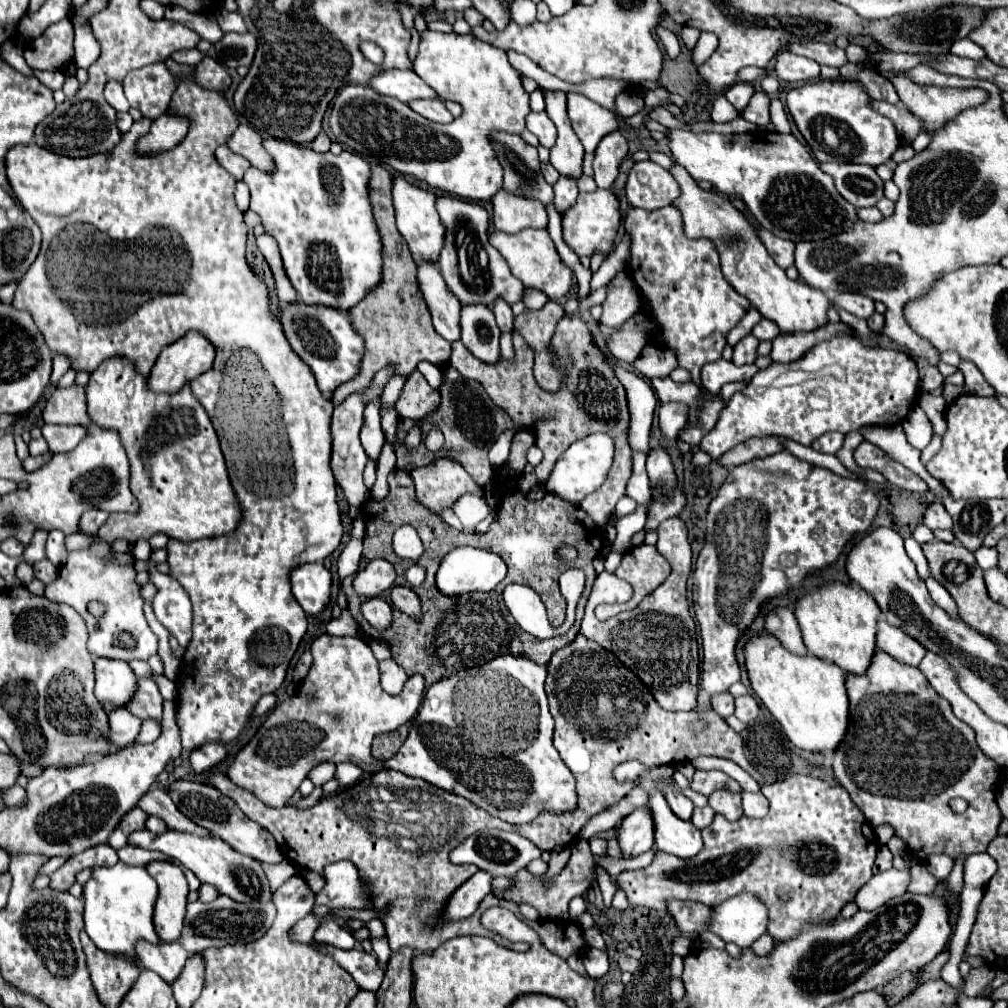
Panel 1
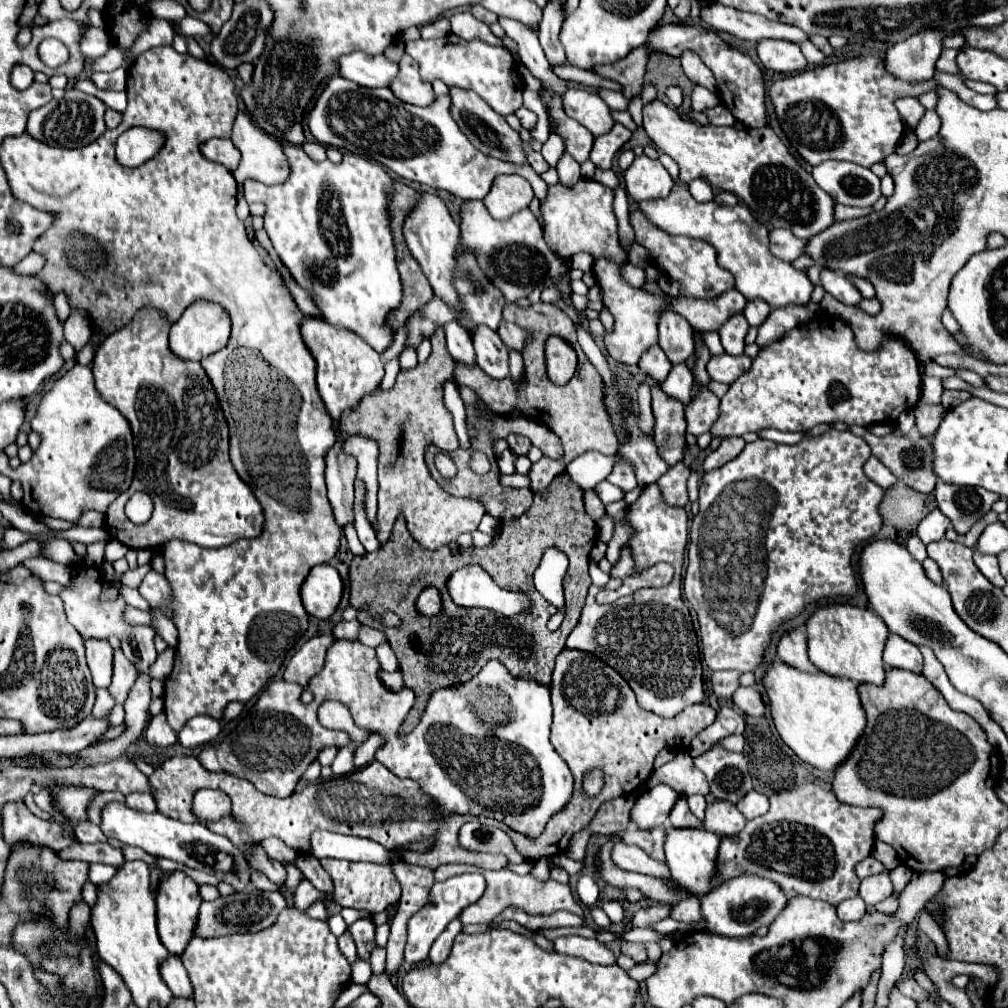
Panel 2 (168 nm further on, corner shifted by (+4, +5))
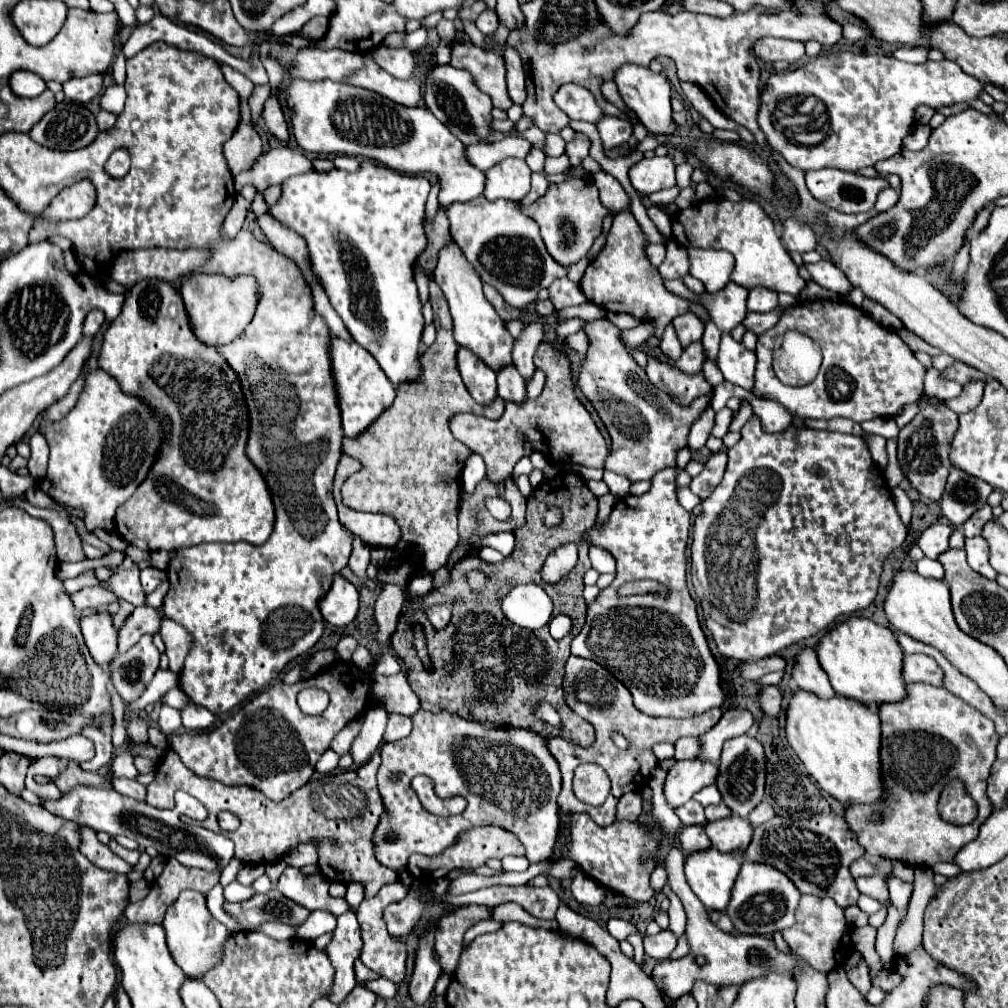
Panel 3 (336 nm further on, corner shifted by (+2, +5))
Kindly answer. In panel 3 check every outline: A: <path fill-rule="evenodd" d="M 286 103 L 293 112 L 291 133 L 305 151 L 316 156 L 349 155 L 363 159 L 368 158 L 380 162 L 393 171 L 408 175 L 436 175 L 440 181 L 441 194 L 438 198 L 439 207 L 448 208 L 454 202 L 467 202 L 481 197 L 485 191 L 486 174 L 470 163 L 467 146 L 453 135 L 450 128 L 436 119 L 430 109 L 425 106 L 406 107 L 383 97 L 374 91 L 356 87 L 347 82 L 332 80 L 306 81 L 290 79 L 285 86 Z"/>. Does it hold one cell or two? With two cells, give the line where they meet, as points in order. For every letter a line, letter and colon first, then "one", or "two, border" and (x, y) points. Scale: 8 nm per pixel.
A: one

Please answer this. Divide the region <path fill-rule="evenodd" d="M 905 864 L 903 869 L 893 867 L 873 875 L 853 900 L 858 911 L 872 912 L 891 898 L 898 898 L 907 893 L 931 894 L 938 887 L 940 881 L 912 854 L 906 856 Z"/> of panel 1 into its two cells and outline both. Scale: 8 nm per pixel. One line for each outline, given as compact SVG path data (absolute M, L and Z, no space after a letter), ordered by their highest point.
M908 854L905 864L906 867L903 869L893 867L891 870L873 875L870 881L856 893L853 900L858 906L858 911L872 912L891 898L907 894L906 890L911 881L910 869L915 864L919 864L919 861L912 854Z
M924 863L915 864L910 869L911 881L908 884L908 894L931 894L940 881L927 870Z

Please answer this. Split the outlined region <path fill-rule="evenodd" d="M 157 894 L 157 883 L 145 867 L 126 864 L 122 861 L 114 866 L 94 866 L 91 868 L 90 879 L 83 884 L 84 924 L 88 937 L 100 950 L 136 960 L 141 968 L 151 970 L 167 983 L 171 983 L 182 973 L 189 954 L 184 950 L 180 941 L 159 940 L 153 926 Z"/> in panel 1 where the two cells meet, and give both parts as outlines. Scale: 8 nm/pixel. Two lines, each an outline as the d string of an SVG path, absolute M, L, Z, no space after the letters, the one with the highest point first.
M119 861L114 866L94 866L90 879L83 884L83 911L88 937L100 950L136 960L136 941L158 942L153 913L158 887L145 867Z
M144 939L136 941L135 954L141 968L153 971L167 983L174 982L182 973L189 955L180 941L153 943Z

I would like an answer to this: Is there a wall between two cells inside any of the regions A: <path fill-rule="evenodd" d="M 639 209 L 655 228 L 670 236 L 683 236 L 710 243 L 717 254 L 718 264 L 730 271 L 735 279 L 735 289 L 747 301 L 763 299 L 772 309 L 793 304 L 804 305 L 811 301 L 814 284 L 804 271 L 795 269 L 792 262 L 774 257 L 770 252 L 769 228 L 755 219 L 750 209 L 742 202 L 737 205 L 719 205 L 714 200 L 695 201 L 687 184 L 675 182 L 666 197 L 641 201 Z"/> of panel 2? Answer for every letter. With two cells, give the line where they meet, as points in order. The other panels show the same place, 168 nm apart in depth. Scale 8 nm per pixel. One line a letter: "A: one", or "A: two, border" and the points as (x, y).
A: one

